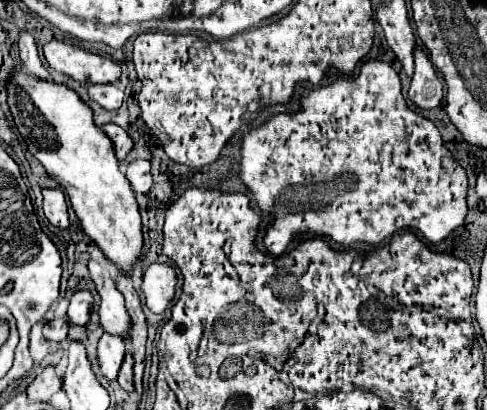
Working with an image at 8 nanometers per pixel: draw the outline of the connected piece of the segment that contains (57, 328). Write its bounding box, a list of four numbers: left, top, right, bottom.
[43,318,69,344]

